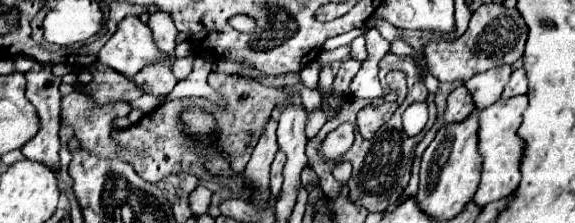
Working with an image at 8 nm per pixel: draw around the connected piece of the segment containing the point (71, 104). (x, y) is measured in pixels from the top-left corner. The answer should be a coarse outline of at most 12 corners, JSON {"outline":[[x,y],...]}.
{"outline":[[81,92],[63,96],[61,124],[73,126],[81,148],[117,156],[115,118],[127,102],[89,104]]}

